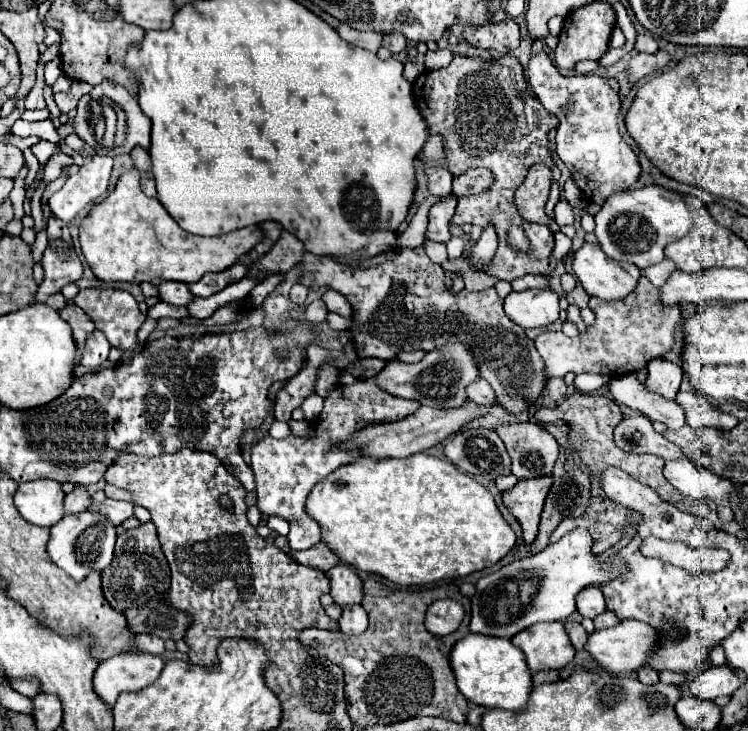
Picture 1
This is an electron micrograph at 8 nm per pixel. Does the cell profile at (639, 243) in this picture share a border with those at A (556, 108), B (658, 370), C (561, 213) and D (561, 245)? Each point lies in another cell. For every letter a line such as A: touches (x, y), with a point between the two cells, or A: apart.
A: touches (615, 192)
B: apart
C: apart
D: apart

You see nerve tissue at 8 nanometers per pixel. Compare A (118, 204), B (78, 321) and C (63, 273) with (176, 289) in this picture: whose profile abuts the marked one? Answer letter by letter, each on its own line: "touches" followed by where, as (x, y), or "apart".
A: touches (173, 280)
B: apart
C: apart

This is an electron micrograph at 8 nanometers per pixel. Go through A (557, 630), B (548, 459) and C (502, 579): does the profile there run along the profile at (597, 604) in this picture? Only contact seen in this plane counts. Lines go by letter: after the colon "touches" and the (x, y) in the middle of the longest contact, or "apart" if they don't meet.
A: apart
B: apart
C: touches (581, 591)

